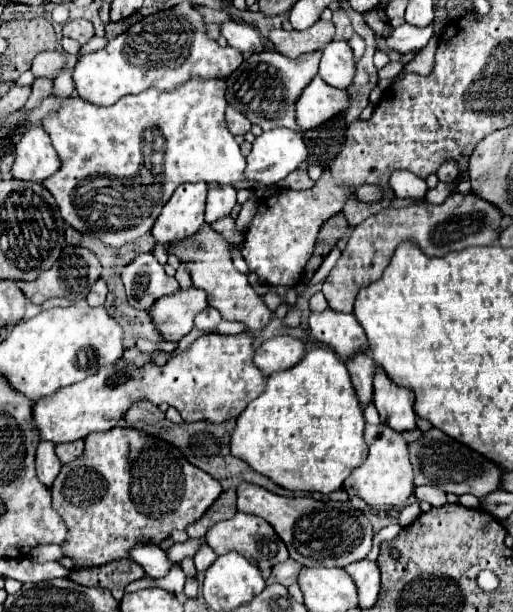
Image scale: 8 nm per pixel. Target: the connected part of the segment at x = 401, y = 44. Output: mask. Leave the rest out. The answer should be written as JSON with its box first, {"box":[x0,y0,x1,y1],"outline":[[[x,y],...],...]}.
{"box":[386,24,432,54],"outline":[[[402,24],[392,30],[392,34],[386,40],[386,48],[394,50],[398,54],[408,54],[408,52],[418,52],[428,44],[432,38],[432,26],[426,26],[422,30],[416,30],[416,26]]]}

